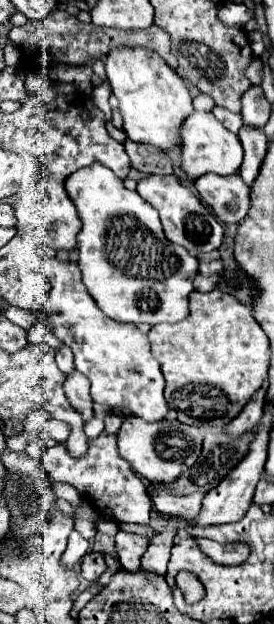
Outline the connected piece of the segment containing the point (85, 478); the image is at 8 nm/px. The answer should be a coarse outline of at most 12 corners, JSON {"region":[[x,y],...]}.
{"region":[[116,437],[82,459],[42,449],[52,481],[68,483],[100,517],[148,523],[150,497]]}

